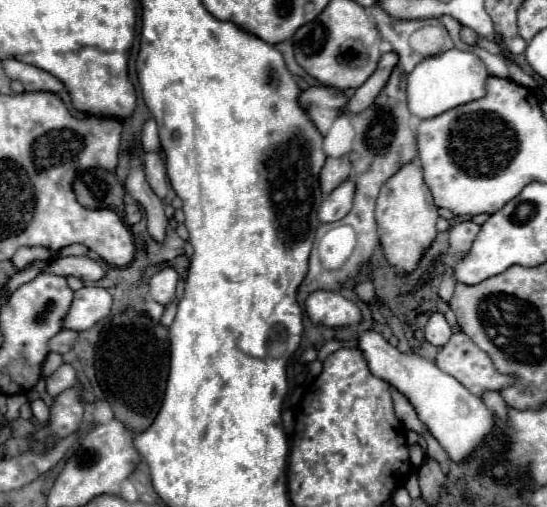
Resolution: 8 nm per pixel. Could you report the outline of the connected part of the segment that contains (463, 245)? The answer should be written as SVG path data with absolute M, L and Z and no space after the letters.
M474 221L456 223L450 229L450 255L454 259L462 259L464 255L468 255L478 231L480 231L480 225L476 225Z

